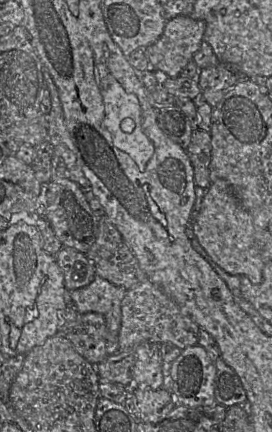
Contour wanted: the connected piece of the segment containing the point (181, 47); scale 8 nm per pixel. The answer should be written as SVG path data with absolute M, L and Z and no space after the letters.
M191 16L167 20L160 38L144 48L150 67L167 77L178 77L204 40L205 22Z

